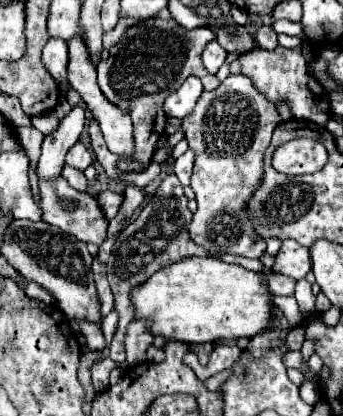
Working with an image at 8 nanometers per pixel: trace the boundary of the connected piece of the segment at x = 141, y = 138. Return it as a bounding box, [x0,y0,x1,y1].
[88,19,218,181]

